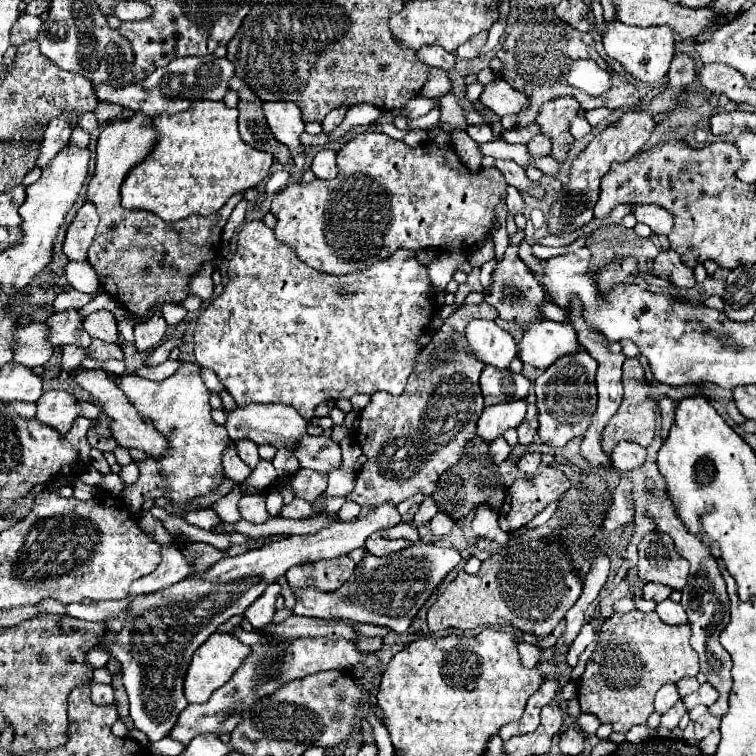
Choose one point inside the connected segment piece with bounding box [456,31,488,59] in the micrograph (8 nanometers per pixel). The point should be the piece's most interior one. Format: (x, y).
(469, 50)

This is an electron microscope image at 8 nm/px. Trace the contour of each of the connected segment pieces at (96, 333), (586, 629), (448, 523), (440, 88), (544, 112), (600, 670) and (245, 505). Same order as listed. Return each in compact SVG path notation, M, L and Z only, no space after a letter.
M96 311L84 319L84 329L90 337L98 337L106 343L118 343L116 319L110 311Z
M586 623L586 625L582 627L580 635L578 635L578 637L574 639L574 643L570 645L570 651L568 651L568 665L570 665L570 667L576 667L580 653L594 641L594 637L596 637L596 625L594 625L594 623Z
M436 513L434 519L430 521L430 527L432 527L432 533L434 533L434 535L444 537L444 535L448 535L448 533L454 529L454 519L450 519L450 517L444 515L444 513Z
M431 68L430 77L421 89L419 95L426 98L437 98L446 94L450 89L447 73L441 69Z
M558 97L552 101L546 101L536 117L536 123L540 127L540 133L552 141L550 155L564 163L568 157L568 151L574 143L574 137L568 131L568 123L578 115L578 101L574 97Z
M616 613L604 621L599 643L578 681L578 701L582 713L594 713L602 723L612 723L616 733L628 733L634 725L644 725L654 711L654 695L666 683L698 675L698 655L690 647L690 625L666 625L656 613Z
M266 493L244 495L240 499L240 513L242 513L242 519L246 519L250 523L264 523L264 521L268 521Z

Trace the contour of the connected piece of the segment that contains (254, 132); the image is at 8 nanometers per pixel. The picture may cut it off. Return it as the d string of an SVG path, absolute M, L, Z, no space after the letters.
M238 77L230 79L230 89L236 91L240 97L238 129L240 129L244 143L248 143L248 145L254 143L256 149L270 151L274 155L274 159L278 159L280 163L286 163L290 159L290 151L286 149L286 145L274 141L274 135L270 133L270 129L266 125L266 117L262 113L262 101L258 101L258 97L254 97L252 89Z

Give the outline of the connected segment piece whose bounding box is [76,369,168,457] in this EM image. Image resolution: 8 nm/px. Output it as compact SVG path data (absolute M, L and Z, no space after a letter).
M80 369L80 373L76 375L76 383L86 389L92 399L102 407L102 413L106 413L106 417L110 417L110 431L114 431L114 439L118 441L118 445L122 447L136 447L142 449L144 453L152 455L152 457L160 457L166 453L168 449L168 441L164 439L162 433L158 433L152 427L152 421L146 419L144 415L140 415L136 411L136 407L132 403L128 403L128 399L122 395L122 391L118 389L116 381L102 369Z

